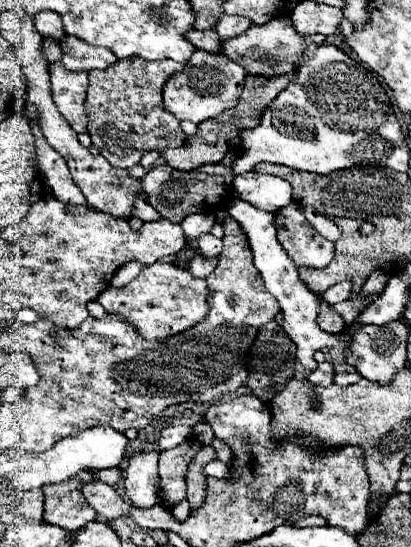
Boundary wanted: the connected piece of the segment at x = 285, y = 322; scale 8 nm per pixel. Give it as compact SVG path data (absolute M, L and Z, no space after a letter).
M234 199L228 205L228 213L238 221L242 233L248 239L248 245L252 249L254 255L254 265L260 271L266 289L278 299L280 309L282 309L282 329L284 333L294 341L296 345L296 357L298 361L304 365L304 369L314 371L316 369L316 361L314 361L314 351L326 349L326 347L342 347L344 341L352 341L352 333L356 329L356 323L348 325L348 333L340 333L340 335L330 335L326 331L322 331L316 325L316 317L318 317L318 297L314 293L310 293L306 289L306 285L300 281L298 277L298 269L294 267L292 259L286 255L286 251L282 249L282 245L276 239L276 227L274 227L275 216L272 213L256 209L246 201Z

